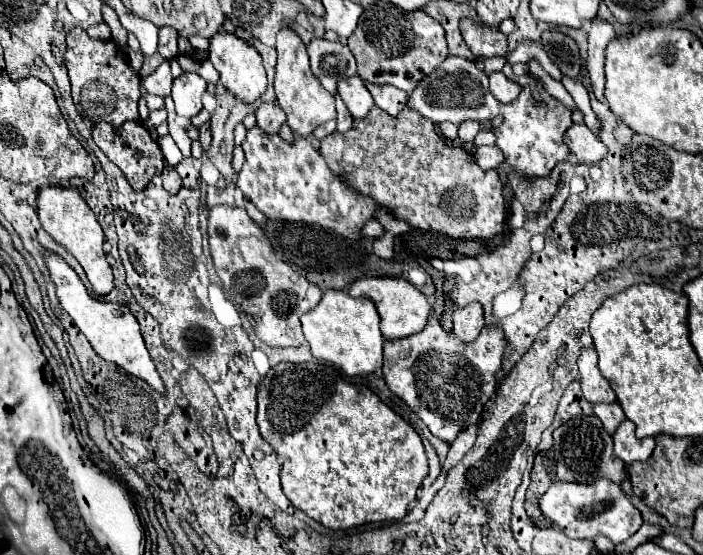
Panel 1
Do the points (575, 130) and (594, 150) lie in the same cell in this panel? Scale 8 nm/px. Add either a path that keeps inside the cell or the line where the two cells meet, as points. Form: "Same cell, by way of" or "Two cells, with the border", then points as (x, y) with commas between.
Same cell, by way of (582, 142)

